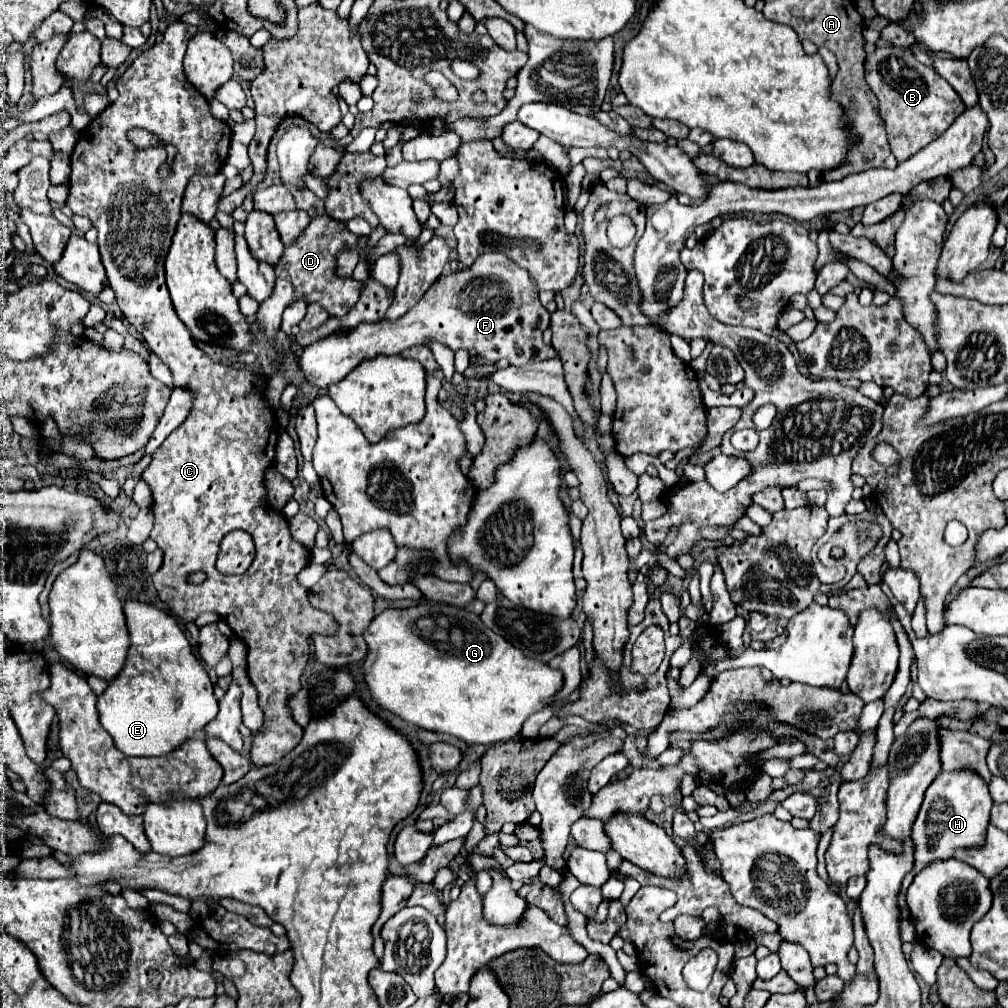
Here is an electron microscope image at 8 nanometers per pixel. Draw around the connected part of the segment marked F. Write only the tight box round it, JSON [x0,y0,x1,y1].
[298,253,558,387]

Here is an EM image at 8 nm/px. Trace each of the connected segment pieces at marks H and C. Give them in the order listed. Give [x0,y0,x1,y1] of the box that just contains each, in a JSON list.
[[904,771,992,889],[66,21,336,767]]

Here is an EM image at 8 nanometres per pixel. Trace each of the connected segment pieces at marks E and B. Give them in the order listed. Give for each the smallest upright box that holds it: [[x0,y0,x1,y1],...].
[[98,601,218,757],[864,43,966,161]]

